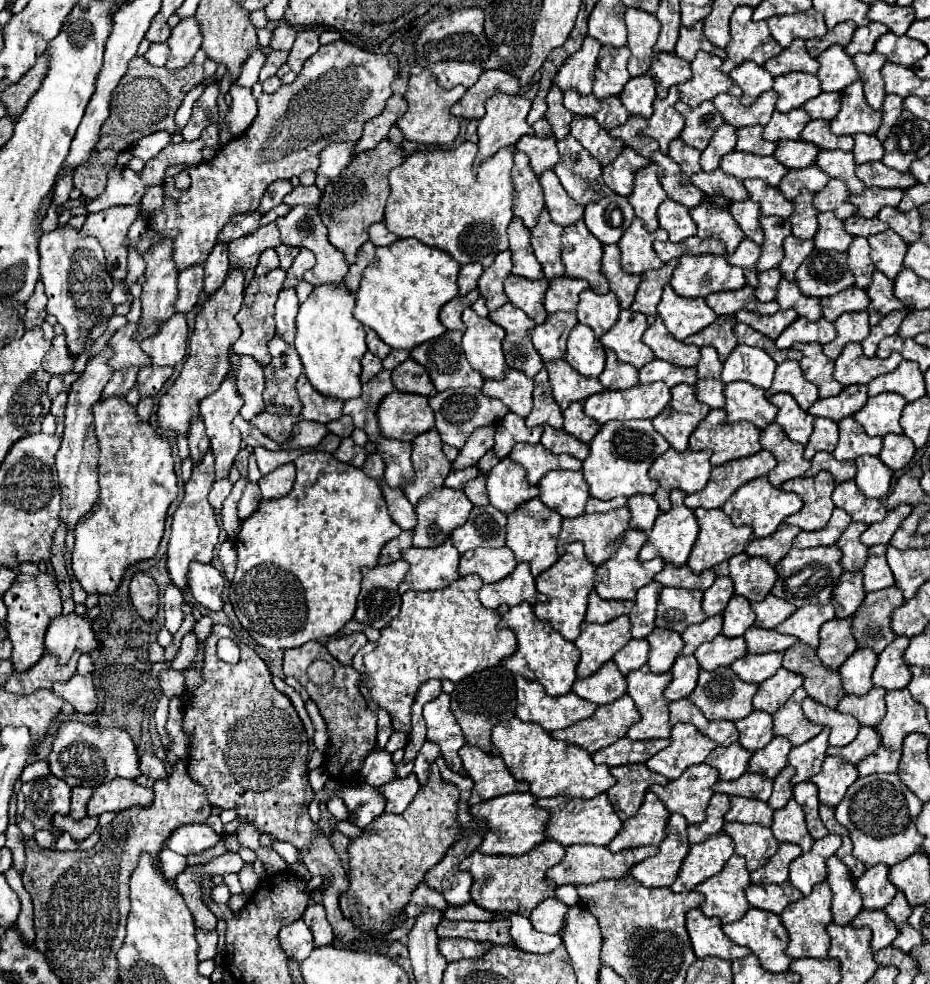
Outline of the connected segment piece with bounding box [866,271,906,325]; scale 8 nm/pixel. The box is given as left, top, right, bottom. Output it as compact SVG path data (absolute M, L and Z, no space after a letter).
M880 271L872 273L872 283L866 289L870 297L870 325L876 325L886 313L896 311L896 309L906 309L906 305L894 297L894 283Z

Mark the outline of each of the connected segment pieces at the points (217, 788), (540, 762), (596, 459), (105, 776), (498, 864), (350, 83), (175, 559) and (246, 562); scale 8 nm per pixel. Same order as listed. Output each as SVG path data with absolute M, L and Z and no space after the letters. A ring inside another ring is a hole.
M214 625L206 641L204 683L192 691L184 707L184 731L190 735L188 775L206 789L208 801L220 809L236 809L238 815L248 817L260 833L268 833L278 841L288 841L296 849L306 849L318 833L318 825L308 815L308 805L314 791L308 781L308 751L310 743L304 725L290 703L290 699L272 685L272 675L266 663L248 645L242 645L240 663L228 665L216 657L216 641L220 637L236 639L236 633L226 625Z
M518 717L500 721L492 729L492 743L500 751L506 767L516 779L530 783L530 793L536 797L596 797L614 785L614 777L606 765L596 765L586 749L578 749L566 741L554 741L538 723L524 723Z
M648 419L642 421L612 421L600 427L590 443L590 455L584 461L584 479L590 487L590 495L596 499L632 497L638 493L652 495L658 487L656 481L648 477L648 469L656 457L668 451L668 441L656 433Z
M80 721L62 723L58 735L52 745L52 753L48 757L50 771L58 779L62 779L70 787L100 787L116 777L136 779L140 777L140 757L136 753L136 745L132 737L122 729L104 729L104 727L90 727Z
M546 841L546 845L540 845L532 849L532 853L526 855L484 855L480 851L474 851L462 861L462 869L472 873L474 885L470 889L472 901L480 905L482 909L488 909L492 913L506 913L506 911L516 911L520 915L530 917L534 907L548 899L554 897L556 883L546 879L546 871L554 865L558 865L564 857L564 847L558 841Z
M334 41L322 45L316 55L312 55L306 63L302 73L296 77L294 83L282 85L272 95L258 97L258 115L252 125L240 135L234 137L230 143L222 145L214 159L202 161L200 165L174 165L166 169L164 179L164 205L154 211L148 219L148 227L158 233L160 239L172 237L172 259L178 271L188 269L188 265L200 265L208 259L212 247L216 245L216 237L222 227L240 213L256 211L260 205L262 195L266 193L268 185L282 179L292 179L302 171L316 171L318 169L318 155L320 149L334 141L358 141L362 135L362 127L368 119L382 113L386 101L392 95L392 81L396 79L396 71L388 65L388 57L382 53L372 53L358 45L350 45L344 41ZM180 171L188 171L192 177L192 185L188 191L178 191L174 187L174 175Z
M208 451L200 465L194 467L192 479L186 483L186 493L182 503L178 505L172 521L172 535L168 543L168 573L172 579L172 585L176 585L182 593L188 589L188 567L192 561L198 563L210 563L214 557L214 547L218 543L218 521L216 515L208 503L208 493L214 485L214 453Z
M310 451L310 453L304 453L300 455L296 461L296 481L294 481L294 489L286 495L286 497L280 497L280 499L270 499L268 503L260 503L258 509L246 517L242 521L242 529L236 537L236 551L238 551L238 569L236 569L236 575L230 583L230 589L228 589L228 597L232 601L232 607L234 607L234 613L236 617L240 619L242 627L266 649L294 649L294 647L302 647L304 643L308 641L318 641L318 639L324 639L324 637L330 637L334 633L338 633L352 617L354 617L354 611L356 611L356 599L358 599L358 593L360 593L360 581L362 581L362 573L360 569L362 567L376 567L378 565L378 555L380 555L380 549L394 537L400 535L400 527L392 521L390 513L388 513L388 507L386 507L386 501L384 501L384 495L382 495L382 489L378 485L376 479L370 479L362 469L352 469L352 465L344 465L340 461L336 461L330 453L324 453L324 451Z

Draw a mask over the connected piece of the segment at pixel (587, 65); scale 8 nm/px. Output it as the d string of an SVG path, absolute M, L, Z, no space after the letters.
M586 37L580 51L570 55L564 65L558 69L554 83L562 89L568 91L570 87L578 89L578 93L588 95L592 93L592 83L594 83L594 71L598 63L598 53L600 53L600 43L594 37Z

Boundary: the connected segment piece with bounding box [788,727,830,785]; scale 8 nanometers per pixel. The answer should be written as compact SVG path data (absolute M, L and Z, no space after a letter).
M824 727L810 741L806 741L798 747L792 747L788 763L796 769L796 775L792 777L794 785L808 781L822 769L822 761L826 757L826 749L828 749L828 733L830 733L830 729Z

